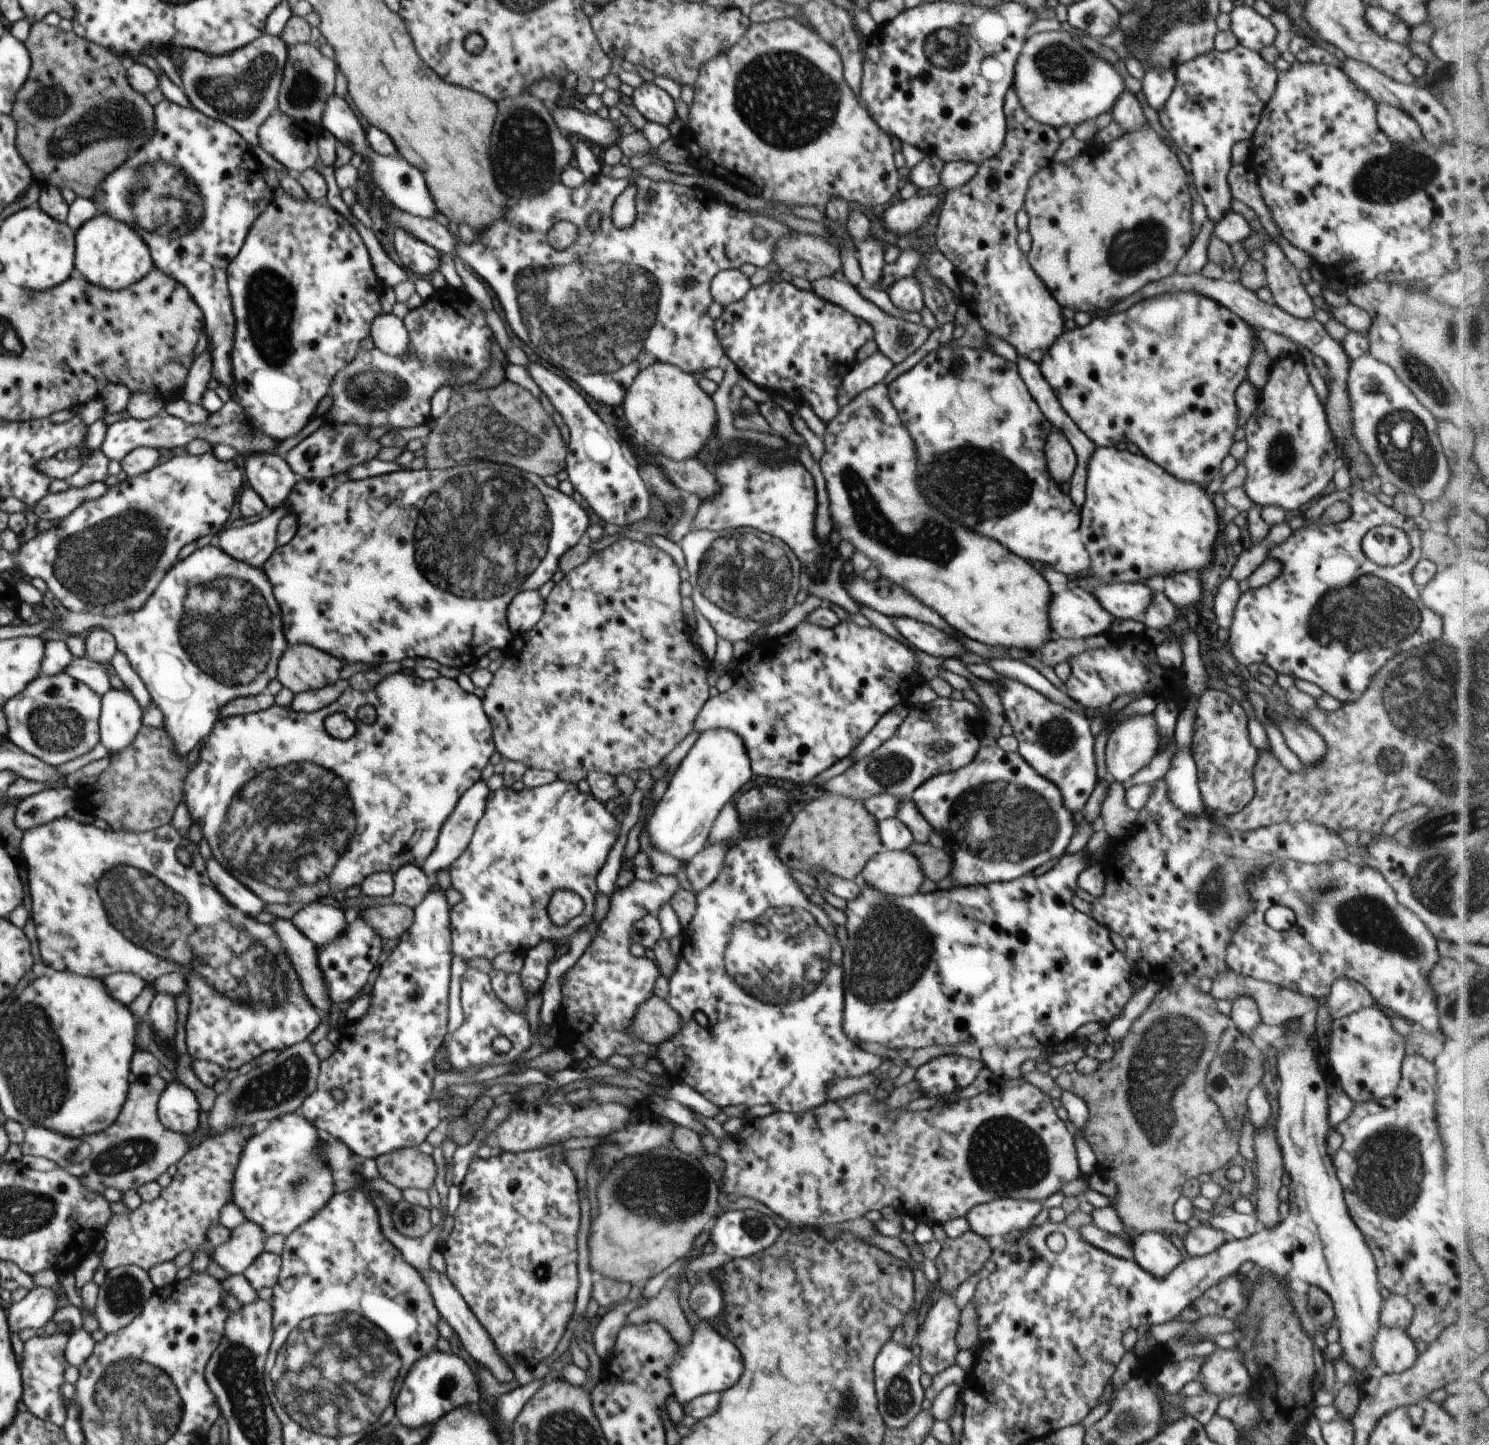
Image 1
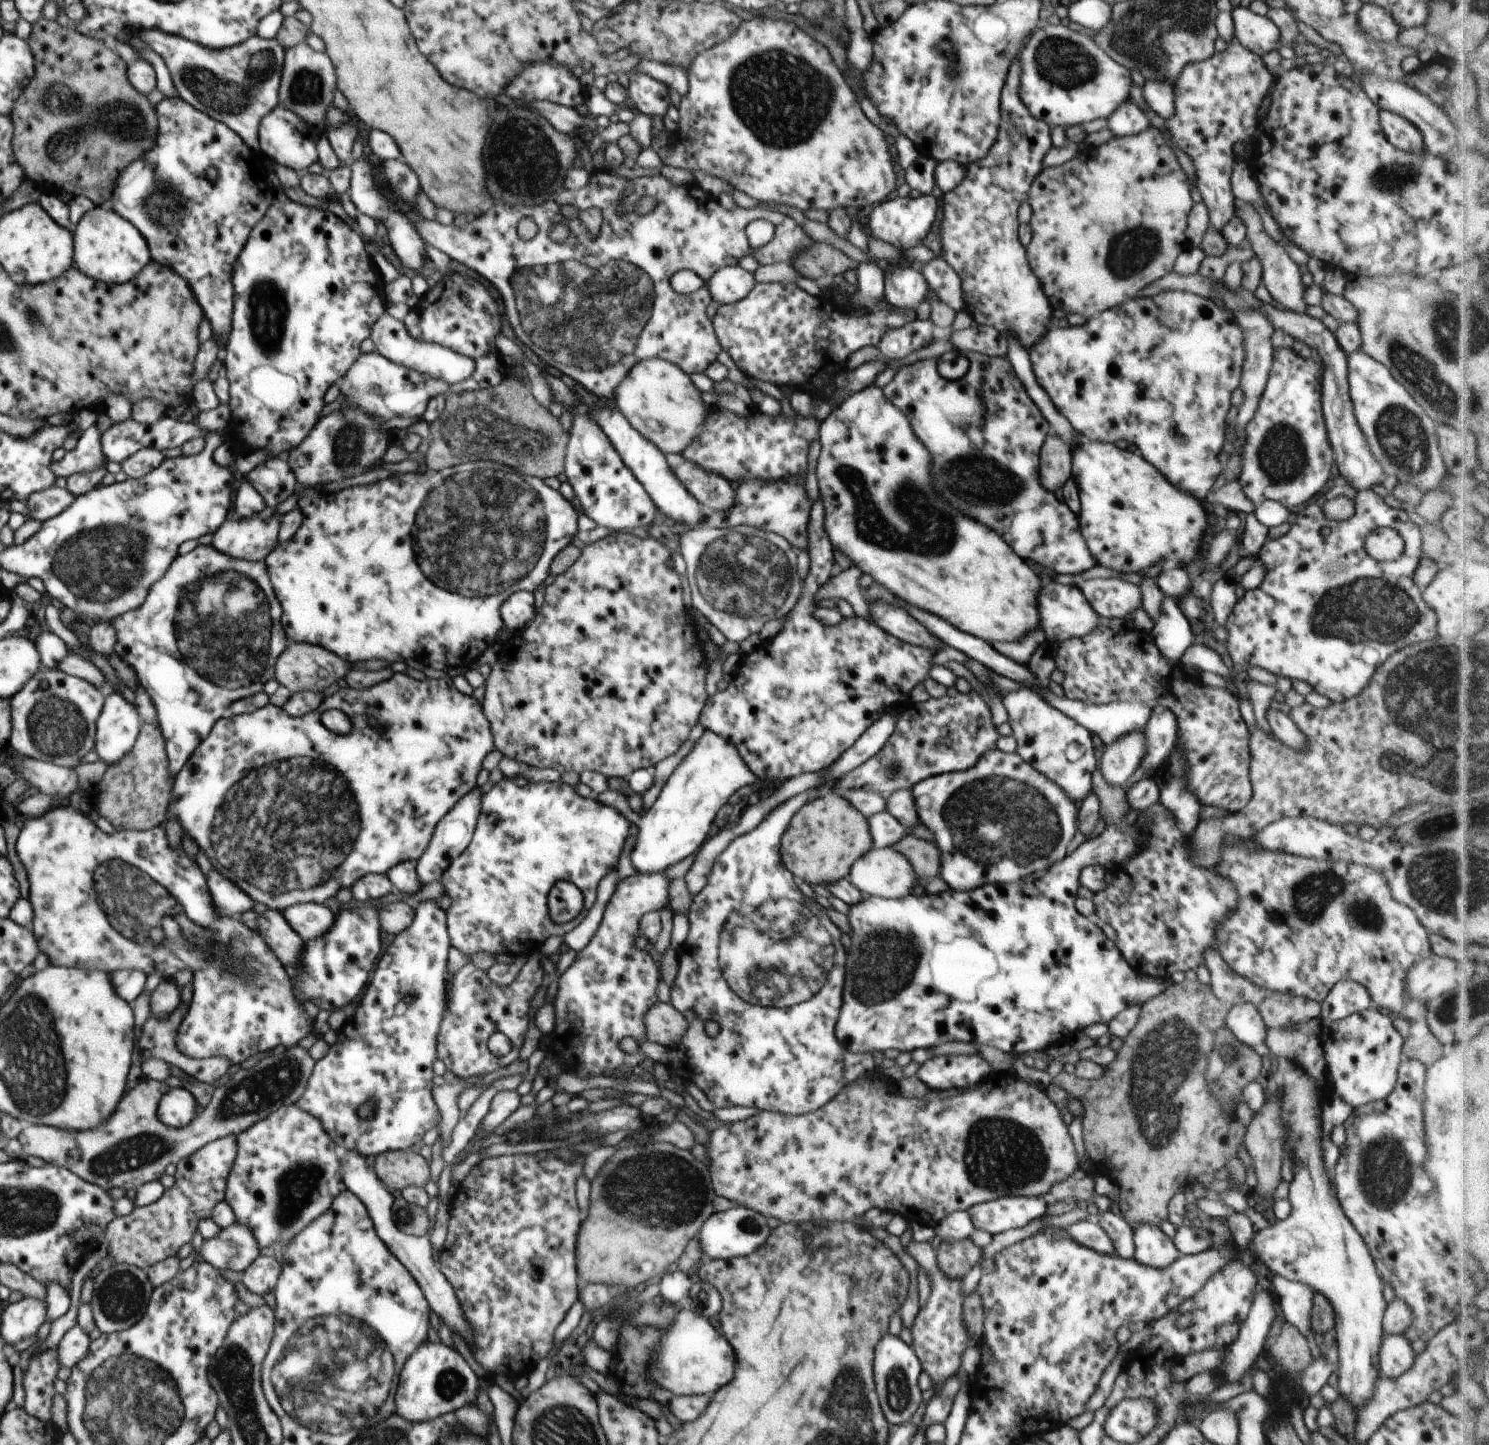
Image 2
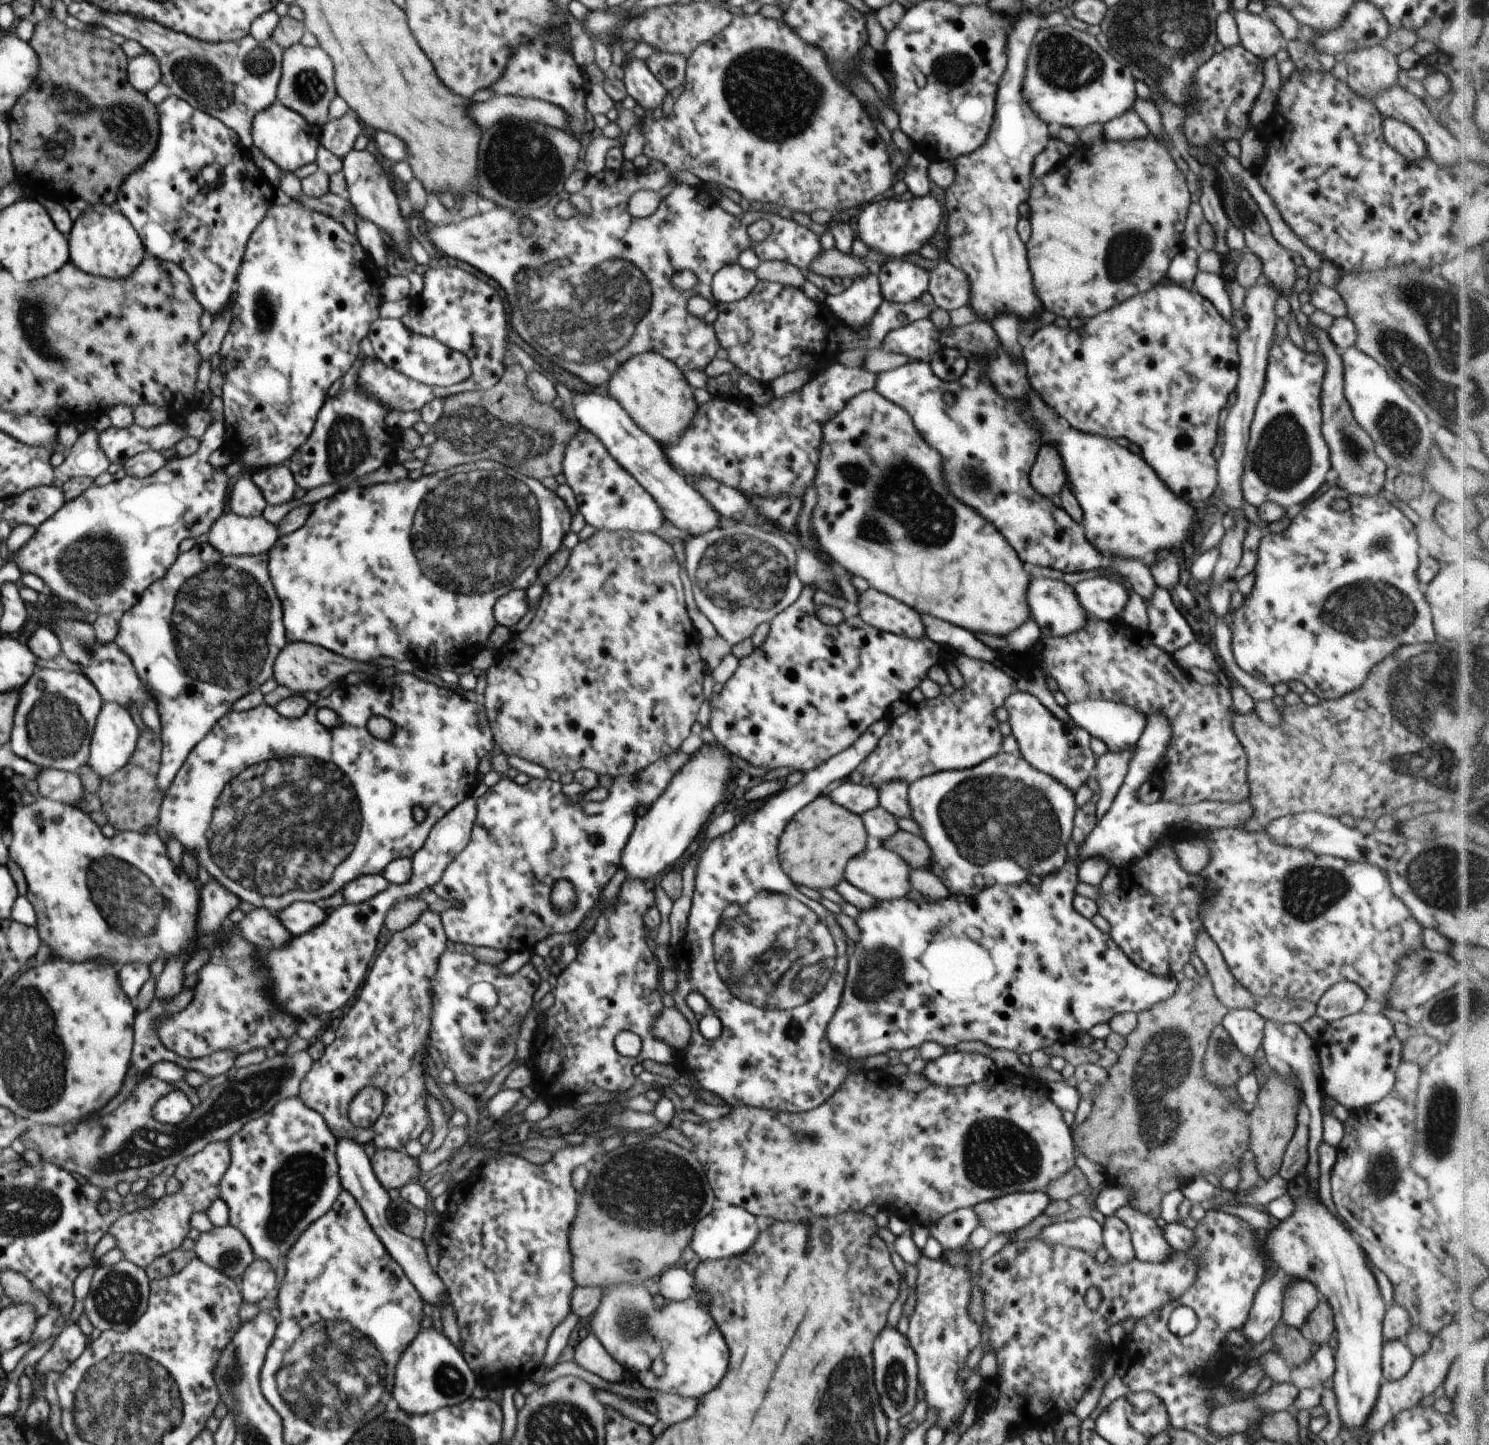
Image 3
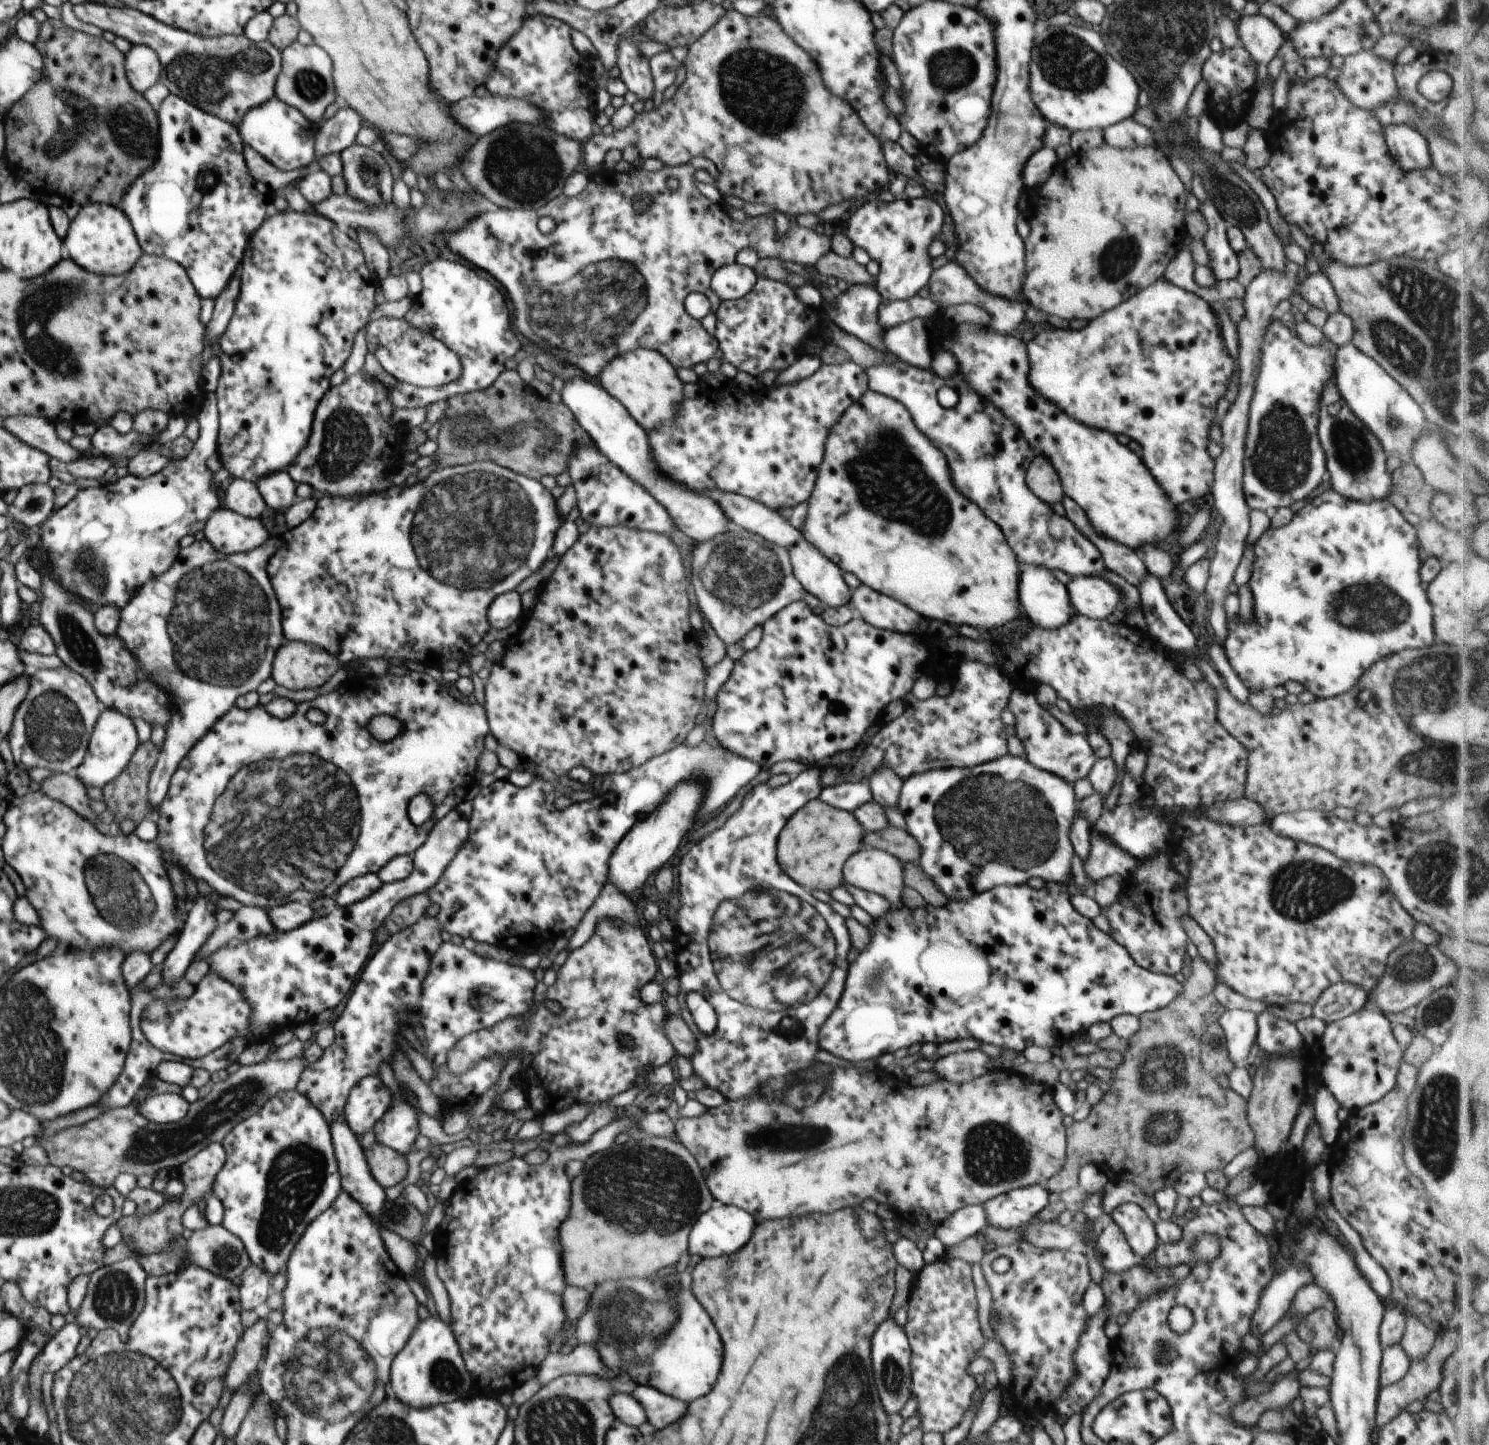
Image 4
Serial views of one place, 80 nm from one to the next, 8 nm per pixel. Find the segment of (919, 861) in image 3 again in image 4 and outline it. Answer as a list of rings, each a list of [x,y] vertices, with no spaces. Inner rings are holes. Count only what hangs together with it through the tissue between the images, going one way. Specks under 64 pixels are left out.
[[[888,826],[873,833],[865,832],[864,844],[885,850],[903,863],[918,863],[922,854],[921,844],[907,830]]]

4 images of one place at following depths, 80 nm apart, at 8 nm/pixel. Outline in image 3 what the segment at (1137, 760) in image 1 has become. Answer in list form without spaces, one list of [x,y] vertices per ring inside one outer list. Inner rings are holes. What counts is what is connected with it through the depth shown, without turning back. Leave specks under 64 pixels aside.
[[[1134,747],[1122,752],[1108,751],[1097,757],[1093,774],[1098,782],[1098,795],[1095,797],[1097,819],[1102,818],[1112,806],[1112,802],[1122,787],[1122,782],[1128,773],[1130,760],[1134,756]]]

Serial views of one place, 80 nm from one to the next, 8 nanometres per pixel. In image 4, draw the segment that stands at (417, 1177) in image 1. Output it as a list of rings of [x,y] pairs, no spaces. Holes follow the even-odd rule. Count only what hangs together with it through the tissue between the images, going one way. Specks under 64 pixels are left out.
[[[375,1142],[369,1150],[362,1149],[372,1176],[383,1189],[404,1180],[408,1170],[406,1156],[397,1150]]]

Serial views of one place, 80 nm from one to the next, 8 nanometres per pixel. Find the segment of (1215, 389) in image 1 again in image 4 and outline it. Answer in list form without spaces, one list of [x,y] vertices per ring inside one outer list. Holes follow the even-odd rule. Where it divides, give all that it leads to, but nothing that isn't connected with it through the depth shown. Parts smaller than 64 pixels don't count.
[[[1165,278],[1158,279],[1154,284],[1147,286],[1144,290],[1138,291],[1134,296],[1118,304],[1118,306],[1107,310],[1100,316],[1094,318],[1094,320],[1089,321],[1083,329],[1077,331],[1070,328],[1056,328],[1047,325],[1039,333],[1036,333],[1033,340],[1029,341],[1026,346],[1029,358],[1030,384],[1044,398],[1053,402],[1060,410],[1063,410],[1076,422],[1081,422],[1084,426],[1090,427],[1091,429],[1109,432],[1115,436],[1124,434],[1124,436],[1128,436],[1130,440],[1138,442],[1143,448],[1141,459],[1175,506],[1188,502],[1194,503],[1199,498],[1211,492],[1214,480],[1213,472],[1215,469],[1215,460],[1208,455],[1206,448],[1208,448],[1210,442],[1210,426],[1216,422],[1216,404],[1218,404],[1218,400],[1227,393],[1229,383],[1235,372],[1235,358],[1229,353],[1223,341],[1219,318],[1215,315],[1212,305],[1204,300],[1204,298],[1168,282]],[[1072,354],[1082,354],[1082,356],[1086,356],[1086,370],[1070,370],[1070,368],[1074,366],[1074,364],[1072,364]],[[1096,360],[1100,360],[1100,364],[1102,364],[1100,380],[1094,380],[1094,362],[1096,362]]]

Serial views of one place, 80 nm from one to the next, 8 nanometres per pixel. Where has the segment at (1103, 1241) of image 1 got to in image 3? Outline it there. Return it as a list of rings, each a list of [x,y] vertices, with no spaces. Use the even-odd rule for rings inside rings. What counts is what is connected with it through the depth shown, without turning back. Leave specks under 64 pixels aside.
[[[1087,1213],[1070,1222],[1060,1220],[1044,1226],[1038,1238],[1046,1244],[1060,1244],[1066,1248],[1082,1250],[1084,1254],[1092,1257],[1096,1255],[1097,1250],[1103,1248],[1102,1225]]]

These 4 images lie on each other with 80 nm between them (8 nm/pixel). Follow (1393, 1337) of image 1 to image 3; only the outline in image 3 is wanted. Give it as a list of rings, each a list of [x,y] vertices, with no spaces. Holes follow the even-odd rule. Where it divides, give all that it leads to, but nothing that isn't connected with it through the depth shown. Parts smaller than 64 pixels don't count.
[[[1400,1340],[1385,1342],[1382,1350],[1381,1370],[1383,1380],[1394,1382],[1403,1378],[1412,1367],[1415,1357]]]

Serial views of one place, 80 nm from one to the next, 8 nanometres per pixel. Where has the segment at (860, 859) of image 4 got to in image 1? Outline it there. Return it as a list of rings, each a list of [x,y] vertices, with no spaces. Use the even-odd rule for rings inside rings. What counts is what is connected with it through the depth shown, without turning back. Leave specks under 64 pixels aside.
[[[887,849],[863,867],[858,881],[894,898],[918,893],[924,879],[922,865],[914,853]]]

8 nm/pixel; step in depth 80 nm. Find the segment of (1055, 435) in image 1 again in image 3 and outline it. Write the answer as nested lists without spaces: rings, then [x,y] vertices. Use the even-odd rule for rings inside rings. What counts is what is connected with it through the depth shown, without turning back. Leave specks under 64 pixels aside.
[[[1042,444],[1036,462],[1030,470],[1030,486],[1049,499],[1056,499],[1065,489],[1066,474],[1062,468],[1062,458],[1058,450],[1050,444]]]

